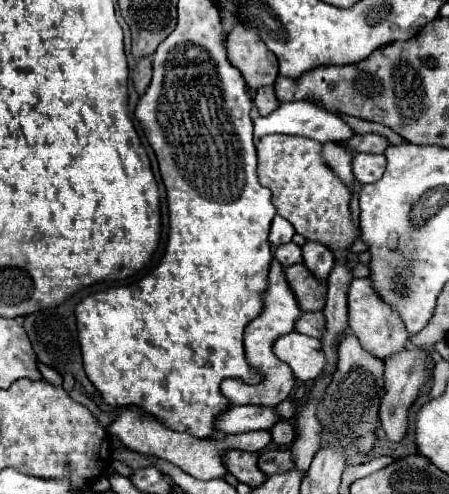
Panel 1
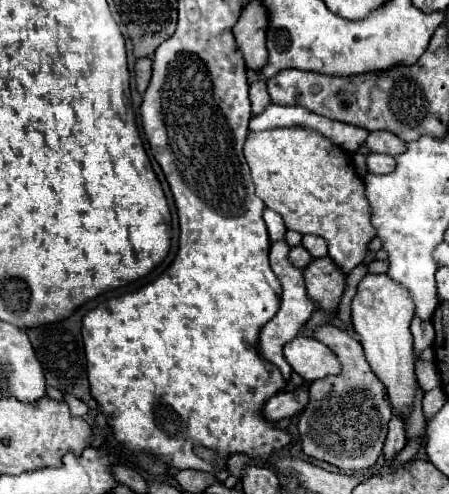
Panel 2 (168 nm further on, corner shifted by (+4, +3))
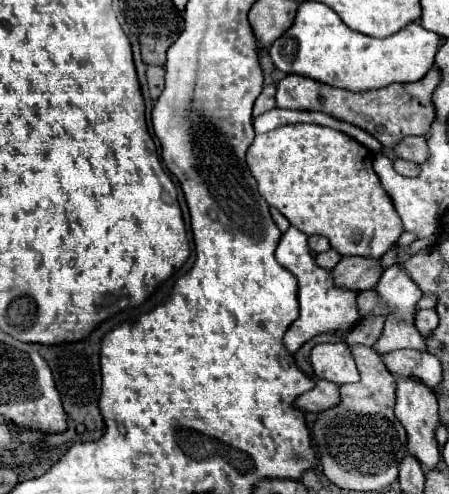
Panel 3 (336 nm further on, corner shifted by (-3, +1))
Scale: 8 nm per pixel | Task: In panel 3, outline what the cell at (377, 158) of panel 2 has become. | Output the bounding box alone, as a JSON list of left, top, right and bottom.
[394,158,420,178]

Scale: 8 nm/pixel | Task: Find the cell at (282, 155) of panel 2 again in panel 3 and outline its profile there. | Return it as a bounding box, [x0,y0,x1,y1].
[246,124,404,258]

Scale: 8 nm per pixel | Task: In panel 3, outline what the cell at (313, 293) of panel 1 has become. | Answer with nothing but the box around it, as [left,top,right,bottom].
[332,256,384,290]

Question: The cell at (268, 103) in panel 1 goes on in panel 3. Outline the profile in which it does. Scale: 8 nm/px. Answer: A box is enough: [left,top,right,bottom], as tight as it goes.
[254,84,276,118]

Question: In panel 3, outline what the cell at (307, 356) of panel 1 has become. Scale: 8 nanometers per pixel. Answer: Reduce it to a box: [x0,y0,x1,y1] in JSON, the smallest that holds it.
[310,342,358,384]

